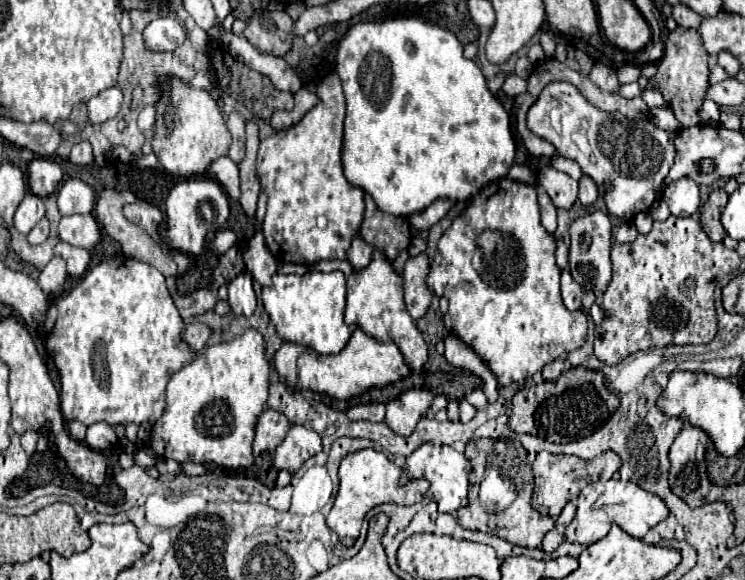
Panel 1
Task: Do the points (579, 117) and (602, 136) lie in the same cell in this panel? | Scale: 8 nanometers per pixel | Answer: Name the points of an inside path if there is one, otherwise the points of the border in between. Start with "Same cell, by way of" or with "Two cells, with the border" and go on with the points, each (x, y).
Same cell, by way of (598, 116)

